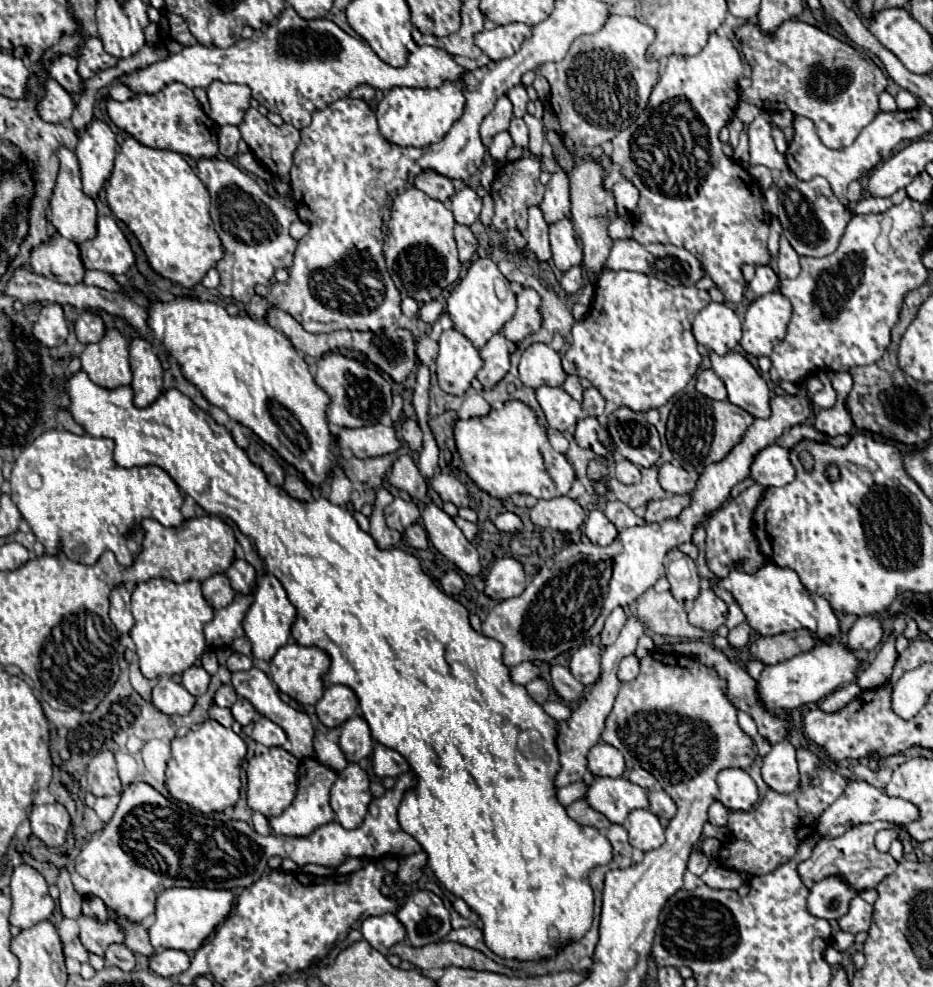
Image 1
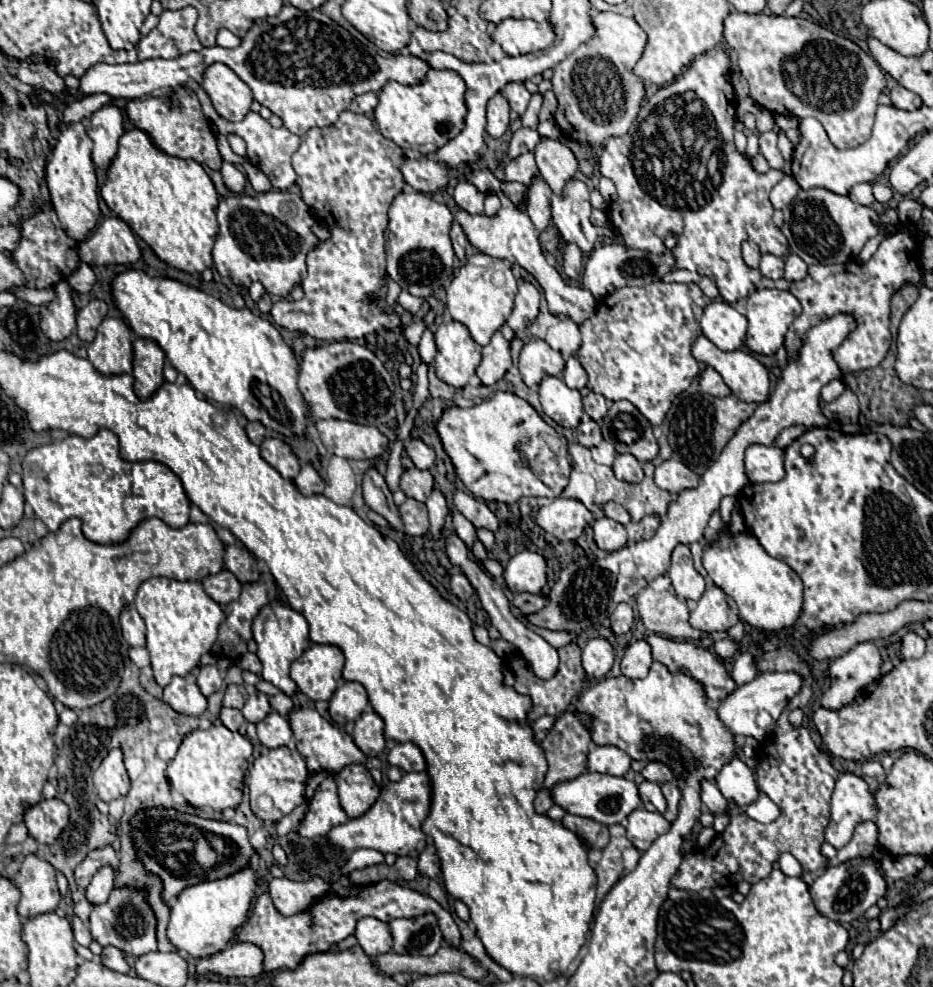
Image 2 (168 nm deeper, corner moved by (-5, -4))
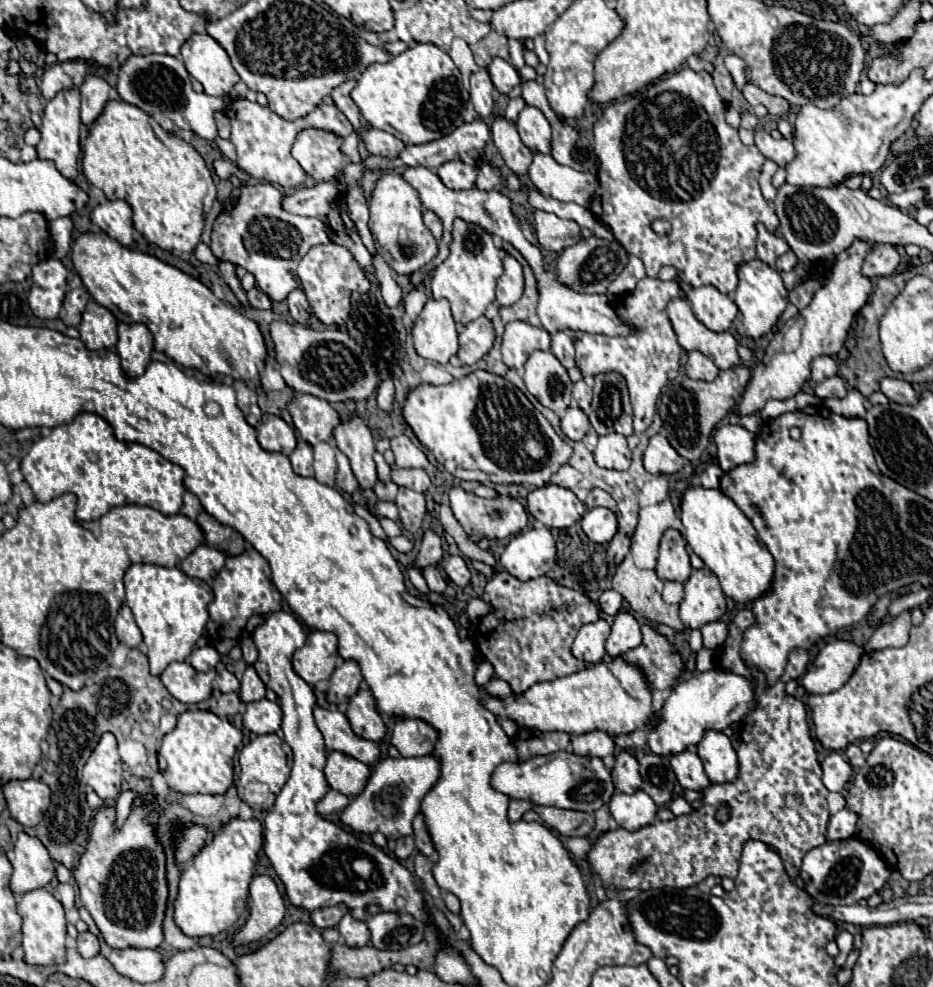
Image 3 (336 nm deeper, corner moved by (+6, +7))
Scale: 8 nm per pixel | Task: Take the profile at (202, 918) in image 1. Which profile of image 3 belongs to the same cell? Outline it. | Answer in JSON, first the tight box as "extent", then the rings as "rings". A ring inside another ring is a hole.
{"extent":[174,819,262,937],"rings":[[[232,819],[220,835],[190,859],[180,875],[174,903],[174,923],[188,937],[216,937],[236,923],[246,911],[248,885],[254,877],[258,851],[262,847],[262,825],[256,819]]]}

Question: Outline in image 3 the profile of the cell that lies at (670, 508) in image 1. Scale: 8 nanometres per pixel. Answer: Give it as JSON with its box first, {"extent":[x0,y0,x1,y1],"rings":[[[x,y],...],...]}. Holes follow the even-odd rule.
{"extent":[606,533,632,567],"rings":[[[618,533],[610,541],[610,545],[606,549],[606,563],[608,563],[608,567],[618,565],[624,559],[624,555],[630,551],[630,543],[632,543],[632,539],[626,537],[626,535],[622,535],[622,533]]]}

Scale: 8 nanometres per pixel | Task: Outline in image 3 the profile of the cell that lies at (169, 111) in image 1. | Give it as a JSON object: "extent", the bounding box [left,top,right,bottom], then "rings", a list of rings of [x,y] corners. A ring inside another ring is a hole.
{"extent":[214,159,248,181],"rings":[[[214,159],[214,171],[220,179],[228,179],[230,175],[236,175],[240,181],[248,181],[248,175],[242,169],[238,169],[234,163],[226,161],[226,159]]]}

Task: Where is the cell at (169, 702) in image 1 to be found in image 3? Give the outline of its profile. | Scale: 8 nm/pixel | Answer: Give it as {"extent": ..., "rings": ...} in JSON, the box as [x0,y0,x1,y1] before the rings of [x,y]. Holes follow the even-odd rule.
{"extent":[160,663,214,703],"rings":[[[170,663],[160,679],[168,693],[180,703],[200,703],[210,697],[214,671],[198,673],[186,663]]]}

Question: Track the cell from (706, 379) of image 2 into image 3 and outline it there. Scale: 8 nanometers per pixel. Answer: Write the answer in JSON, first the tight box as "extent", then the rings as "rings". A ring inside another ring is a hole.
{"extent":[686,351,720,381],"rings":[[[690,351],[688,353],[688,363],[686,363],[686,375],[690,379],[700,379],[700,381],[712,381],[720,369],[700,351]]]}

